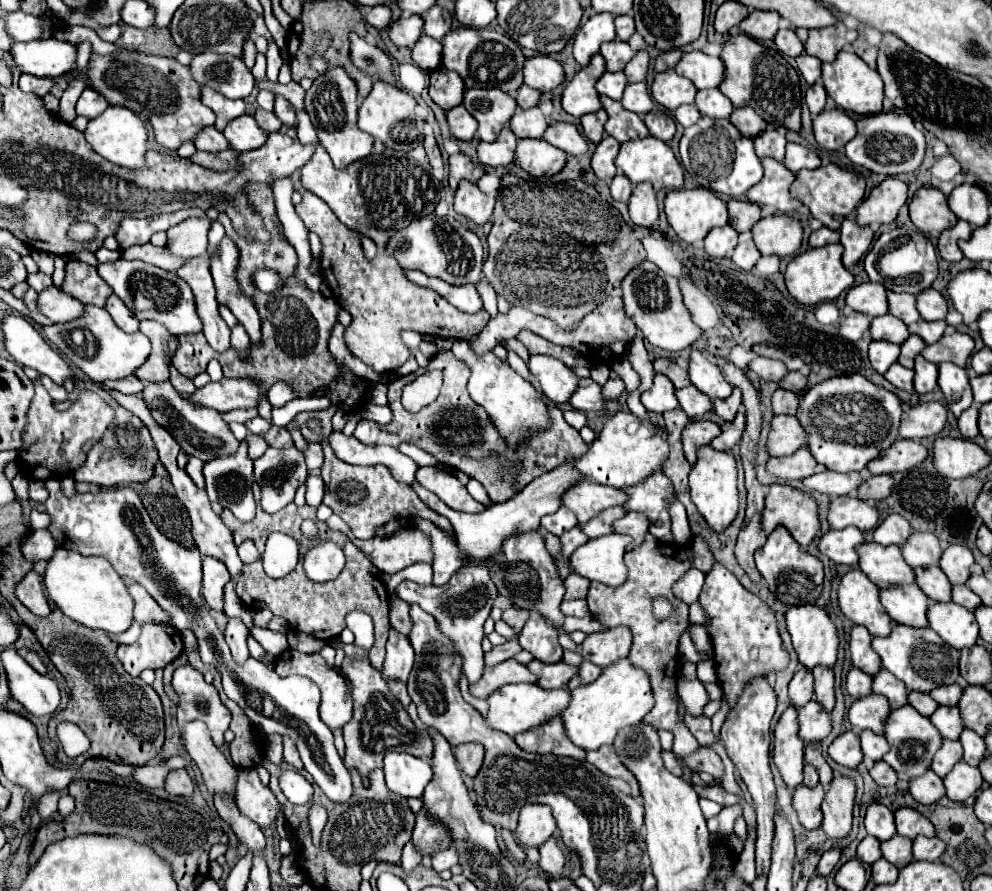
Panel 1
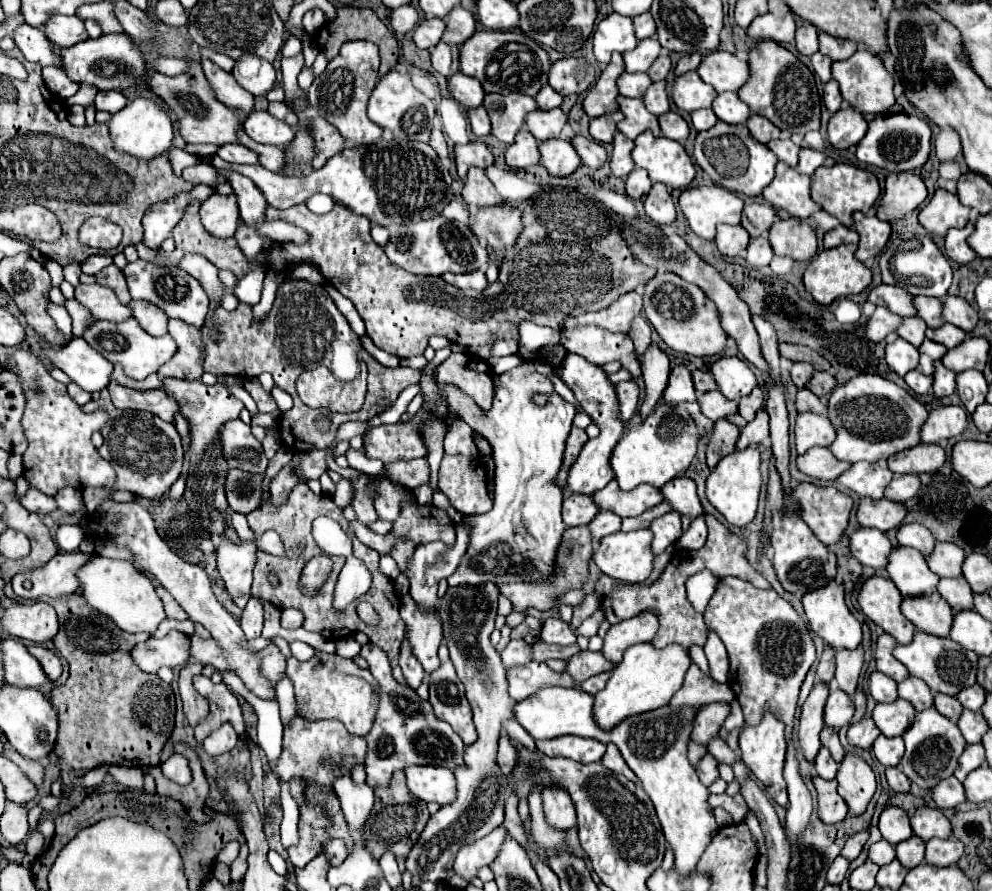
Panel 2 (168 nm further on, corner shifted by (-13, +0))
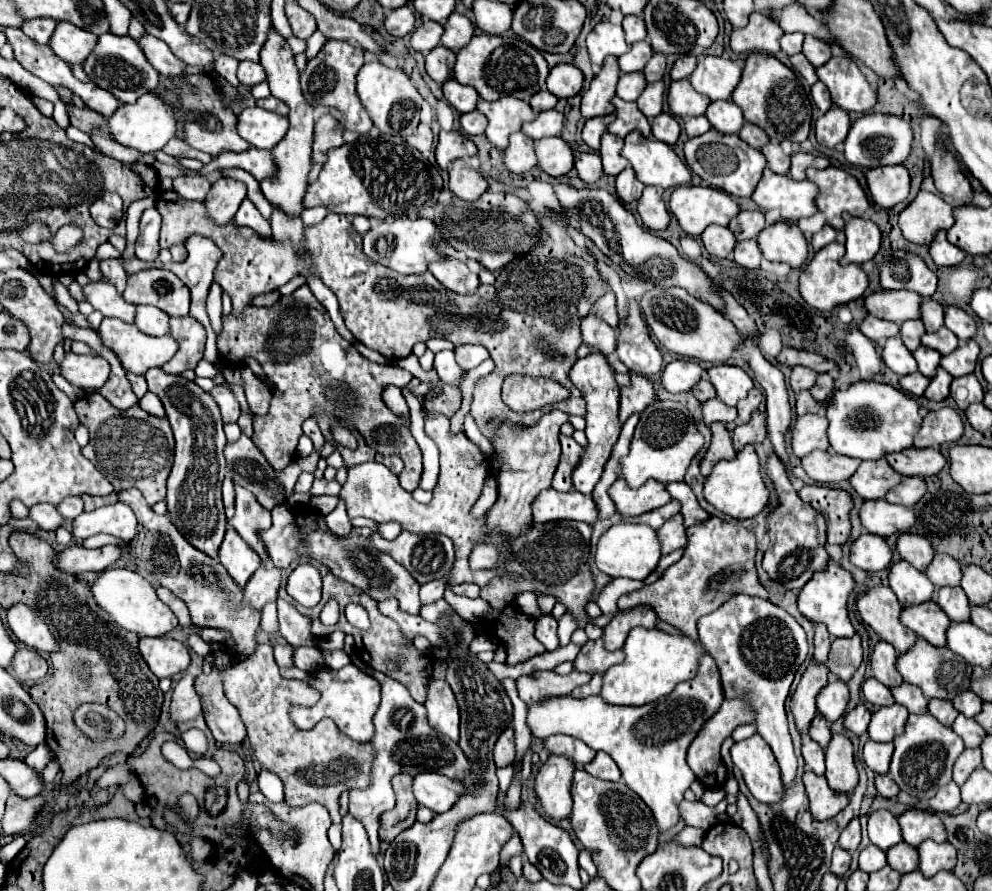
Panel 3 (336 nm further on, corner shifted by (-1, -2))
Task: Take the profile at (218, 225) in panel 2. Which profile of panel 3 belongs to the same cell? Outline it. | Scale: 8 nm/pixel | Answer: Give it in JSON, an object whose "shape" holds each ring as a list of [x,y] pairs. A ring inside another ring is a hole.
{"shape":[[[217,178],[207,194],[207,214],[215,224],[227,224],[247,196],[247,186],[233,178]]]}

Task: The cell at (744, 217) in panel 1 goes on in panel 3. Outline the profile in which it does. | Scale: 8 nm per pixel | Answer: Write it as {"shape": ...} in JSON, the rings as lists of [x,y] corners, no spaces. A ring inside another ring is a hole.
{"shape":[[[739,212],[731,224],[729,224],[731,232],[735,234],[735,238],[741,240],[749,240],[749,238],[757,238],[757,234],[765,228],[765,216],[763,212]]]}

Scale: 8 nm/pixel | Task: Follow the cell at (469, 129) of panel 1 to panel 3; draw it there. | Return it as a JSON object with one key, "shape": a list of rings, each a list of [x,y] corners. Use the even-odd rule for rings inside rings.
{"shape":[[[473,110],[469,114],[461,114],[461,126],[463,126],[463,132],[469,134],[469,136],[477,136],[477,134],[483,134],[485,128],[487,128],[487,120],[481,112]]]}

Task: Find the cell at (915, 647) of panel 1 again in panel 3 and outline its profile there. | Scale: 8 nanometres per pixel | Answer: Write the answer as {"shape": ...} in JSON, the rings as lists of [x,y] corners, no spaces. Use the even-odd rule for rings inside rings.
{"shape":[[[923,638],[917,640],[917,644],[899,656],[897,660],[897,670],[903,676],[905,682],[919,686],[927,698],[943,698],[943,700],[953,700],[961,692],[969,690],[969,680],[971,680],[971,666],[951,652],[949,648],[937,648]]]}

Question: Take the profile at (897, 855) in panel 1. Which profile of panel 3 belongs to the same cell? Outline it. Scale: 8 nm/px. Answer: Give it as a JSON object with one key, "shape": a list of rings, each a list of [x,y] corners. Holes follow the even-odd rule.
{"shape":[[[901,842],[893,848],[887,850],[887,862],[893,870],[901,872],[901,874],[907,874],[907,872],[913,872],[917,866],[919,866],[919,856],[917,856],[917,848]]]}

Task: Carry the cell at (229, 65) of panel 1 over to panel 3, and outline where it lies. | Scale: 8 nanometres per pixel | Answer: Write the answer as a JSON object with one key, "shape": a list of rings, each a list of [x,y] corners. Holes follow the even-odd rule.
{"shape":[[[243,60],[243,62],[239,64],[237,76],[239,76],[239,80],[241,80],[245,86],[255,86],[255,84],[267,80],[265,70],[261,68],[261,64],[251,62],[251,60]]]}

